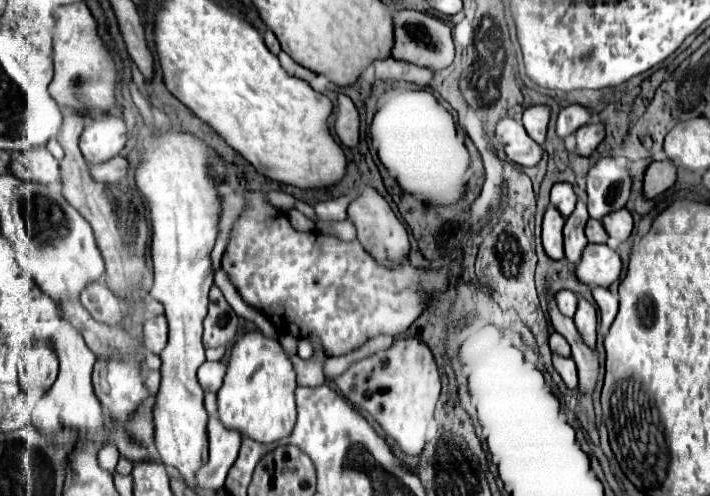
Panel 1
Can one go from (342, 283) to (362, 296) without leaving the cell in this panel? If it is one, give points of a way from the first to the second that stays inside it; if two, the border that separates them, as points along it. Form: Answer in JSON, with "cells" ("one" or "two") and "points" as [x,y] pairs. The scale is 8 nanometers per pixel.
{"cells":"one","points":[[355,283]]}

